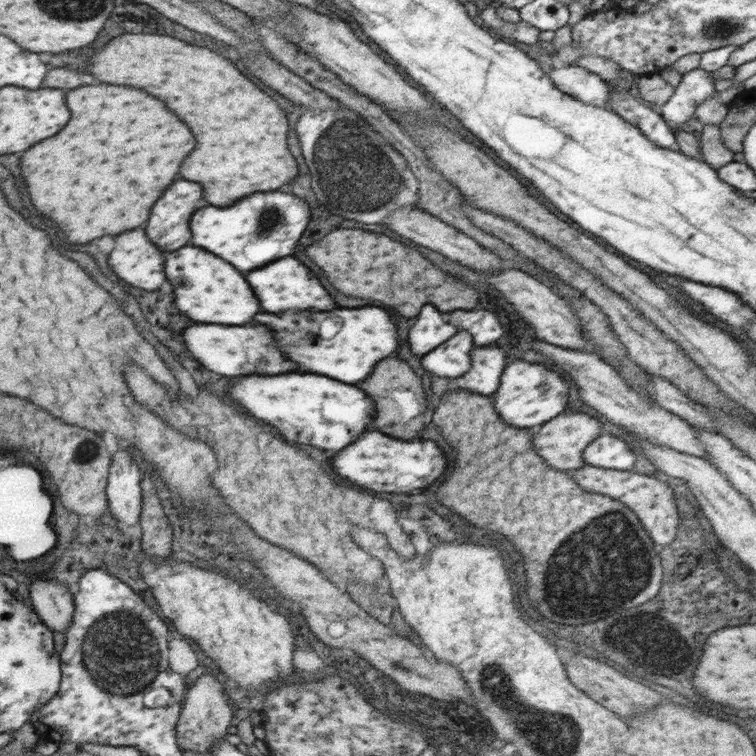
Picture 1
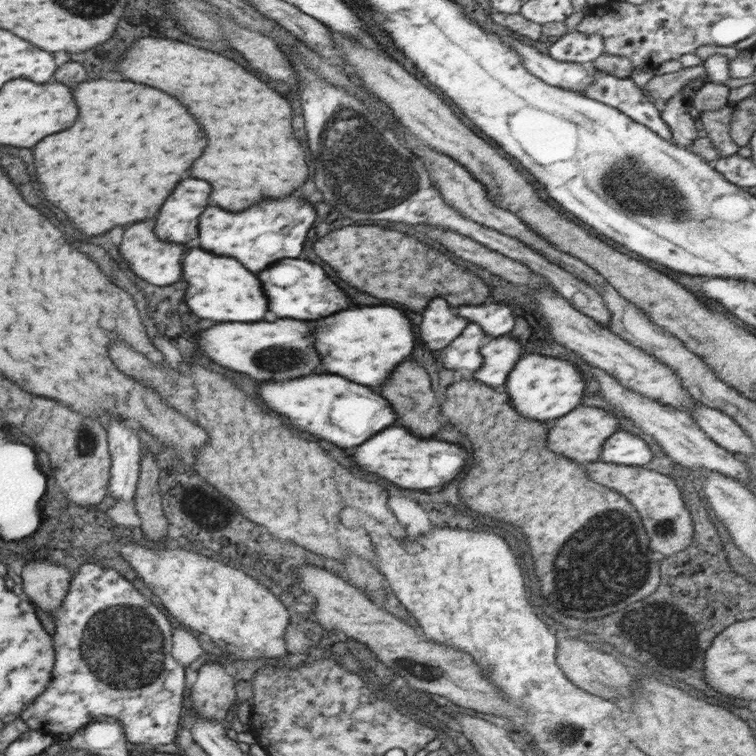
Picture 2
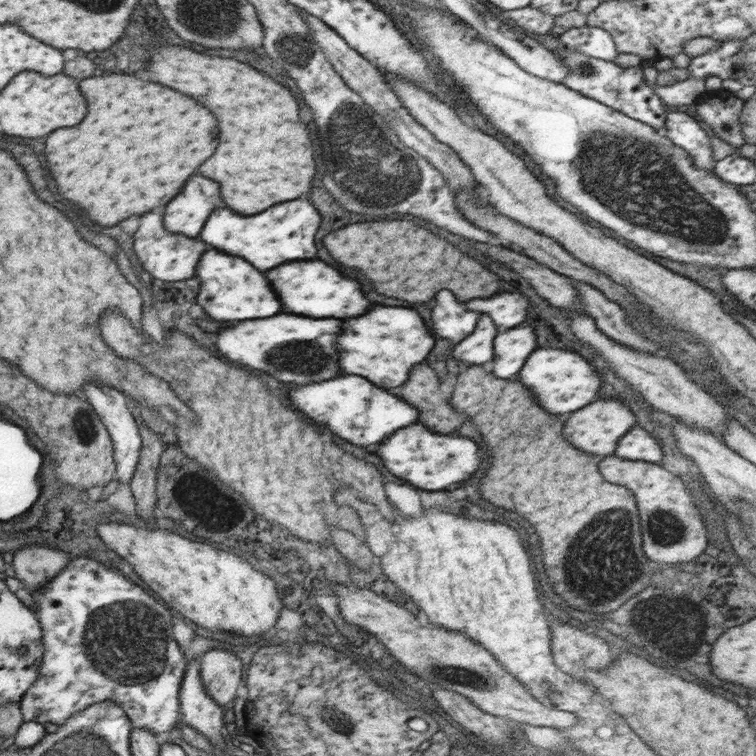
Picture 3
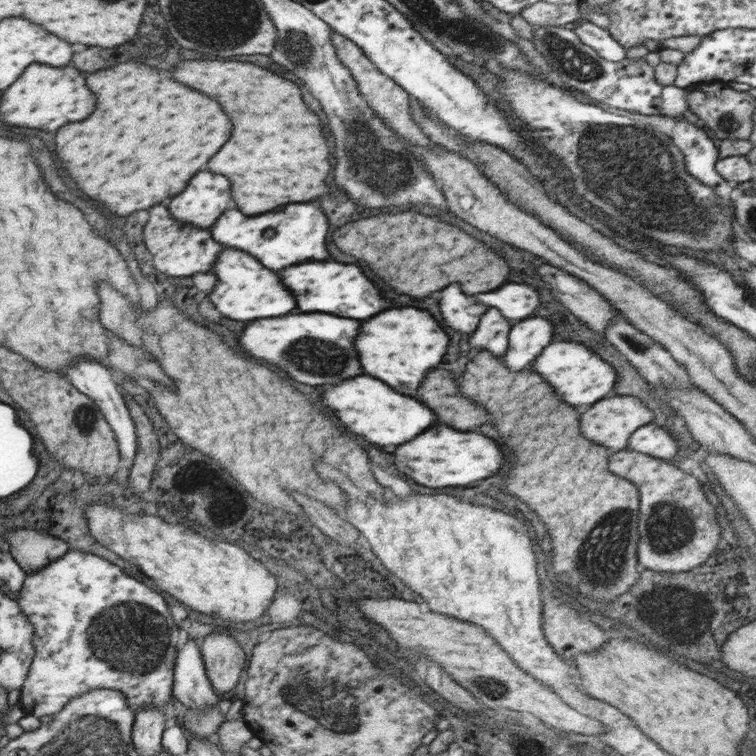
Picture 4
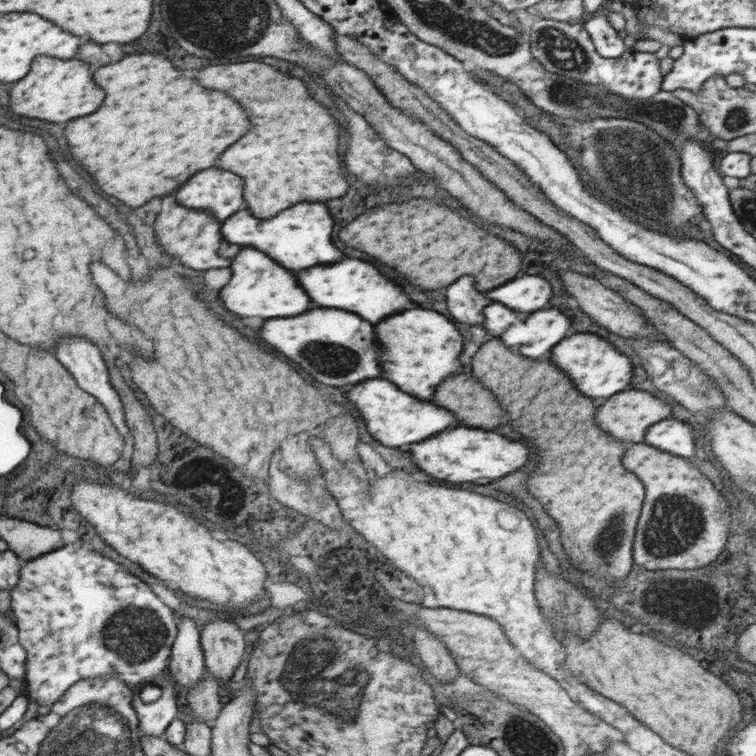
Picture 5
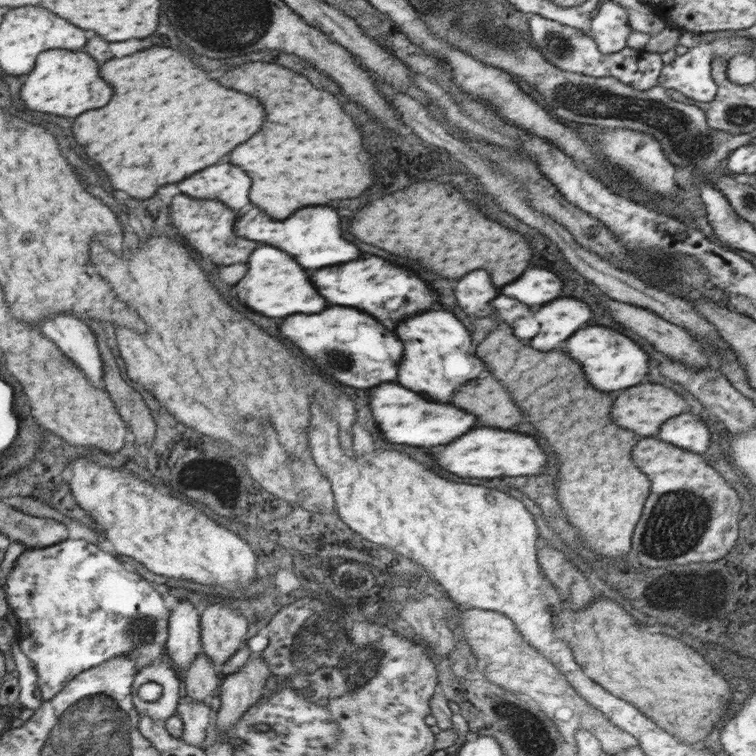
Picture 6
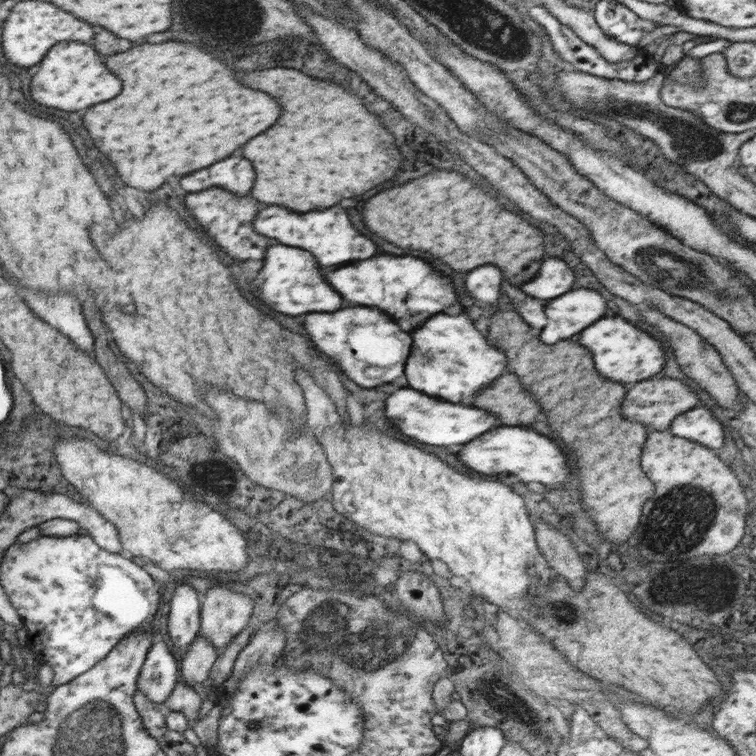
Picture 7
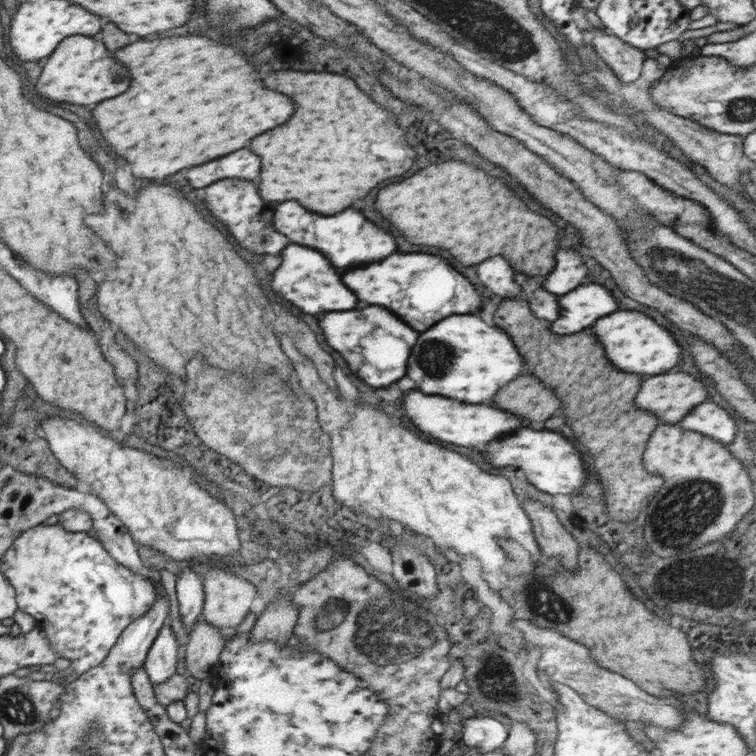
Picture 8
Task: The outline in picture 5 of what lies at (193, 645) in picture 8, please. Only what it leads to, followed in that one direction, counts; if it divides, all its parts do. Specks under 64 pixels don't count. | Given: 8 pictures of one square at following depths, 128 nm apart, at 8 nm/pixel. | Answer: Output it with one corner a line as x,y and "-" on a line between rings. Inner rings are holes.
206,671
204,679
196,687
185,692
187,704
189,705
191,720
214,722
224,704
220,702
221,695
218,695
218,688
221,682

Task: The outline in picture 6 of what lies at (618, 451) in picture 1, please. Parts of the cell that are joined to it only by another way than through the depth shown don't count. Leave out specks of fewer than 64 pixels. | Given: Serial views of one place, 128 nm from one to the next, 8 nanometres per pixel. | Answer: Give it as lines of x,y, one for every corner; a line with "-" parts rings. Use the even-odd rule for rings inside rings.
686,413
666,420
658,433
658,438
673,446
701,454
708,450
712,438
702,416

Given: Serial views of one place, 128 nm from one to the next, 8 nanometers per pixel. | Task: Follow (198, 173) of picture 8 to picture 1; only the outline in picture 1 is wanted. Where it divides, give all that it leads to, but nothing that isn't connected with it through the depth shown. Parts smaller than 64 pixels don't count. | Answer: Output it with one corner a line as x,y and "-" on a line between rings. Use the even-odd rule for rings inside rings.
178,180
176,186
170,186
164,192
164,198
160,198
160,202
156,202
156,210
152,210
152,222
148,222
148,226
144,230
148,230
148,234
152,234
152,242
155,243
160,250
175,251
182,249
184,245
190,244
190,218
192,214
206,206
208,202
204,200
204,190
198,182
190,182
190,180

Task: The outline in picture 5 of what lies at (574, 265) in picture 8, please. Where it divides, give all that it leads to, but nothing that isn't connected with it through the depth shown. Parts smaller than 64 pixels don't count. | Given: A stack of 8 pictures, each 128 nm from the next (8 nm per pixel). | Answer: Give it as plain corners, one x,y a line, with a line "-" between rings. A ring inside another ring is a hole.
525,274
514,277
514,280
506,282
496,290
490,290
486,296
526,315
548,307
552,296
552,285
544,277

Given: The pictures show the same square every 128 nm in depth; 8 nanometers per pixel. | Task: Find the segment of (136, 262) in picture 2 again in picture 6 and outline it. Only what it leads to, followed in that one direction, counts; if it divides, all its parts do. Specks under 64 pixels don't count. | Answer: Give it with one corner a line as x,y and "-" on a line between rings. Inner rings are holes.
174,196
170,204
170,220
172,226
176,226
178,234
198,252
204,252
202,256
210,258
216,264
236,264
236,262
248,262
248,256
254,248
258,248
262,242
252,242
246,238
240,238
234,234
234,224
238,220
238,212
230,210
220,200
198,200
190,196

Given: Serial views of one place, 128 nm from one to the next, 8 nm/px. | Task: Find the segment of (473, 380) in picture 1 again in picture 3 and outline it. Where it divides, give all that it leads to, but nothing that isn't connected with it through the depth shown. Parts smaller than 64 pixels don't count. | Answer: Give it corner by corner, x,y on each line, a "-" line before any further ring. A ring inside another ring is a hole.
530,325
499,332
494,340
494,358
488,367
497,378
511,379
517,376
534,349
538,349
538,337

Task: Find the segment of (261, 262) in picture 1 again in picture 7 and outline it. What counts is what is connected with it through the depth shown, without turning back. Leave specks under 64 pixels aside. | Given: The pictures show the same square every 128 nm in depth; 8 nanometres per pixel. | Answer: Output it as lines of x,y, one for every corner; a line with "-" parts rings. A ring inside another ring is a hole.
270,206
260,212
260,218
256,220
256,230
260,230
260,234
266,234
268,238
276,238
278,242
286,246
296,246
296,248
304,248
312,252
322,268
330,268
330,266
338,268
352,260
364,260
364,258
372,258
374,254
378,254
378,246
374,244
374,240
360,234
352,226
346,210
340,206
328,208
324,212
312,210
306,214
296,214
280,206

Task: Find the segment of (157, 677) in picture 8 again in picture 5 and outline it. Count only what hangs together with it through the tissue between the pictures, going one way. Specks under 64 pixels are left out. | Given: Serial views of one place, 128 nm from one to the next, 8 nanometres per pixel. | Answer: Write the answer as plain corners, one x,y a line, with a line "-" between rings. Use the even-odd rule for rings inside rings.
166,675
158,677
158,681
158,685
162,689
162,696
156,702
144,704
138,697
135,700
135,709
140,717
140,730
143,730
146,735
156,737
163,736
171,726
170,722
178,714
178,700
176,700
176,690
174,690
172,682

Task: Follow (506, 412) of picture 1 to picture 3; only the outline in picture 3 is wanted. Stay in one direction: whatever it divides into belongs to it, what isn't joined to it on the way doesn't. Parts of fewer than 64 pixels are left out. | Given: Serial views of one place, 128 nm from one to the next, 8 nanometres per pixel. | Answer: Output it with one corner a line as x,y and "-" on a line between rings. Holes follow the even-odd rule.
539,348
528,356
516,378
537,398
537,402
550,414
567,415
584,409
599,400
602,393
601,375
582,355
560,348

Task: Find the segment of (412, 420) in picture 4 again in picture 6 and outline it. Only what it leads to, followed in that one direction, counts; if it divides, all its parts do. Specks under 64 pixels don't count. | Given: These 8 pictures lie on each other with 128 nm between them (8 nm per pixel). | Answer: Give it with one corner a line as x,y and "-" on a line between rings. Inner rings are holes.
380,384
372,390
370,394
370,408
374,422
384,434
386,440
396,442
396,444
412,444
412,446
438,446
438,444
448,444
468,430
476,428
476,416
468,414
456,406
450,404
438,404
438,402
428,402
420,398
416,392
402,388
398,384

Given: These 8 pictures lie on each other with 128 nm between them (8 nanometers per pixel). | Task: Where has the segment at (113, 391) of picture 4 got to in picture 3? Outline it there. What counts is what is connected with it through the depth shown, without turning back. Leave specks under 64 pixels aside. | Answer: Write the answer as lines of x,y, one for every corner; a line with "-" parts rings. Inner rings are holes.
88,382
88,390
84,390
84,394
88,396
88,403
95,408
95,412
99,418
107,426
111,433
111,440
115,443
115,458
119,465
119,478
120,483
130,483
132,481
132,474
136,471
136,462
138,456
141,456
140,451
140,434
138,434
138,426
136,420
132,418
128,406
126,406
126,398
122,392
118,392
114,387
104,386
100,382

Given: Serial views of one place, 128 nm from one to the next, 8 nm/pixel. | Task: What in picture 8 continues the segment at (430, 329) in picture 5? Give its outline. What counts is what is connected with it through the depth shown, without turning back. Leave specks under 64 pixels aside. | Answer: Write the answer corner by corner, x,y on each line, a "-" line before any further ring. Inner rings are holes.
448,316
432,330
420,334
416,346
412,348
412,356
408,360
408,376
416,382
416,388
424,394
440,394
446,398
454,398
460,402
484,402
492,400
496,392
506,386
510,380
515,380
522,372
528,372
522,355
518,353
514,341
506,331
494,325
488,325
478,316

